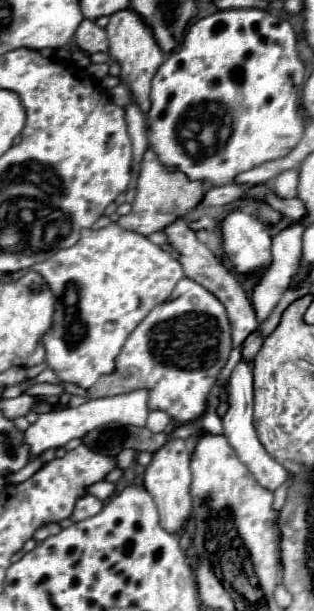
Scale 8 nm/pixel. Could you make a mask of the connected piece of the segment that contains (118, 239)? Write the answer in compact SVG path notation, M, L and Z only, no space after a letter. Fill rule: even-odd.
M115 222L101 230L83 230L75 246L55 252L49 260L33 264L31 270L39 272L55 294L53 326L43 336L47 350L45 362L61 382L77 384L83 390L89 390L101 376L115 370L115 358L119 356L127 336L153 310L153 306L171 296L175 284L185 276L177 258L173 258L161 246L153 244L147 236L119 228Z

